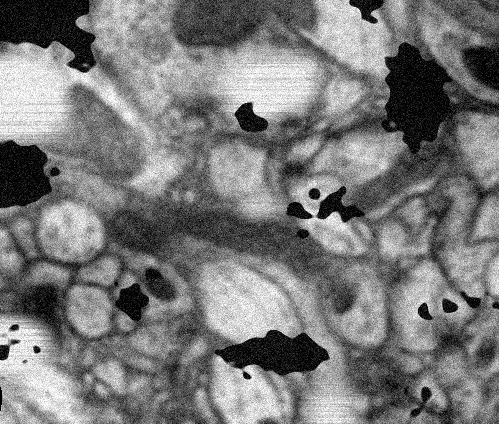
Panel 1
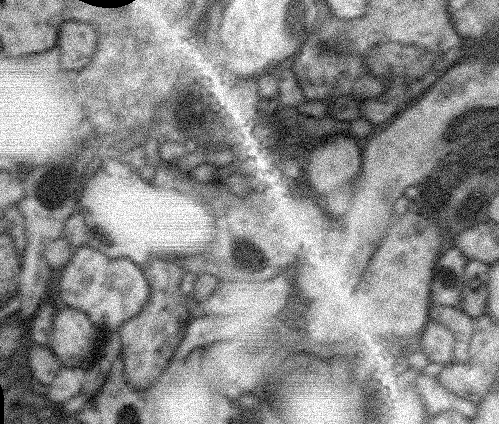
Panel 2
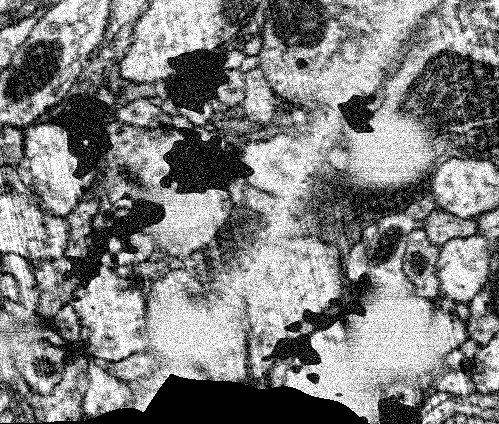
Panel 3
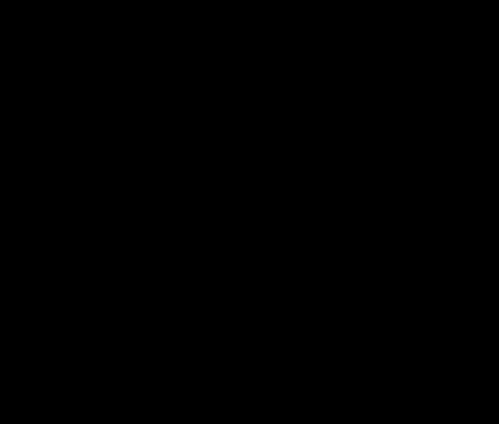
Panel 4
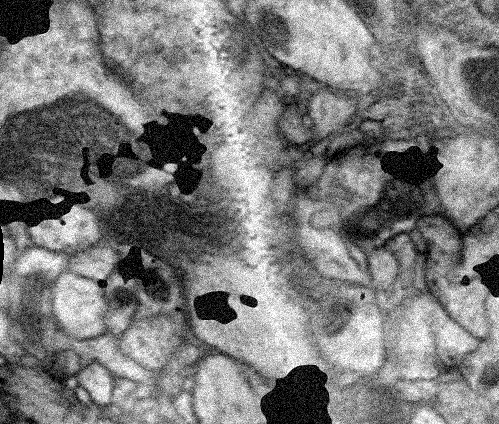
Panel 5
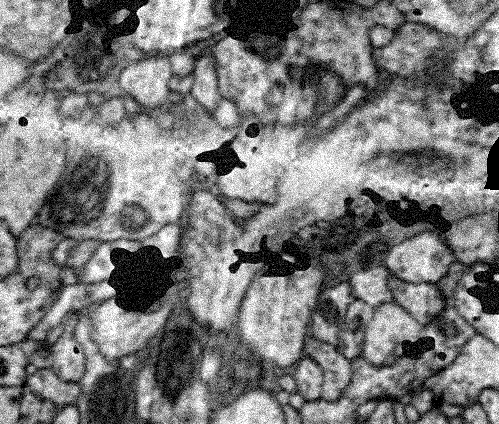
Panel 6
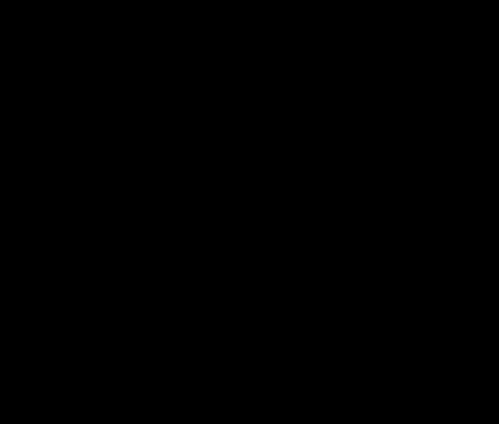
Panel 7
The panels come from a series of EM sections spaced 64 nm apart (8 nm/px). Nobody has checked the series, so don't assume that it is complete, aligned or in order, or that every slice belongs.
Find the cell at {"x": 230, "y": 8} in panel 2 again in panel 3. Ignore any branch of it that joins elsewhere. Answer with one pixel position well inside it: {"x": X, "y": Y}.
{"x": 205, "y": 6}

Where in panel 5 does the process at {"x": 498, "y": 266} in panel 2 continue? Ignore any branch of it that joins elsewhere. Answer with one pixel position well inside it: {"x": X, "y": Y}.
{"x": 78, "y": 306}

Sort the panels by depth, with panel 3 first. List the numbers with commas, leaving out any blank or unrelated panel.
3, 1, 5, 6, 2

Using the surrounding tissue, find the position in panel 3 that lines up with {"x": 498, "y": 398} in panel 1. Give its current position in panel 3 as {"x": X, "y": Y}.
{"x": 31, "y": 406}

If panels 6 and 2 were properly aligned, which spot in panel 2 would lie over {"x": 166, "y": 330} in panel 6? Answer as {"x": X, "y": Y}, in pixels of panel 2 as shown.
{"x": 284, "y": 371}

